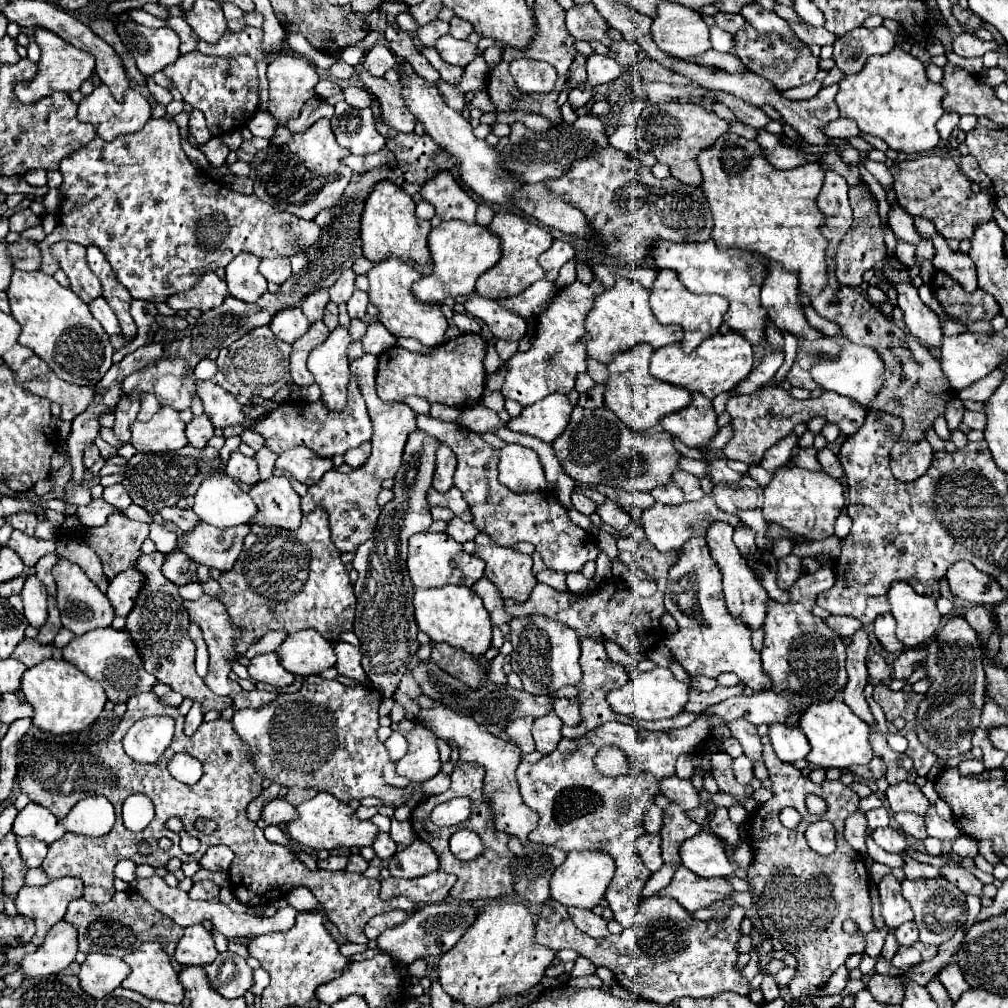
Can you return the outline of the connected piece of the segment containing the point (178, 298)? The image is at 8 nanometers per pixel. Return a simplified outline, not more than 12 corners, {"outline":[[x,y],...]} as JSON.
{"outline":[[215,272],[191,290],[167,298],[173,310],[219,306],[229,296]]}

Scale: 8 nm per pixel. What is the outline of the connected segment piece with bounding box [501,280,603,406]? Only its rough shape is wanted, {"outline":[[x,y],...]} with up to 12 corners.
{"outline":[[597,280],[559,290],[501,388],[529,406],[587,370]]}

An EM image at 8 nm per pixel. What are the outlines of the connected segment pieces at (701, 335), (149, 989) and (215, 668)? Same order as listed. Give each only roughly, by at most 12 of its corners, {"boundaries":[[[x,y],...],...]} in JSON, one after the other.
{"boundaries":[[[659,270],[649,298],[661,324],[683,326],[683,352],[715,336],[723,296],[691,294]],[[157,942],[123,960],[121,984],[151,1000],[181,1004],[183,986]],[[217,598],[183,602],[209,648],[205,684],[221,696],[241,692],[227,676],[239,628]]]}

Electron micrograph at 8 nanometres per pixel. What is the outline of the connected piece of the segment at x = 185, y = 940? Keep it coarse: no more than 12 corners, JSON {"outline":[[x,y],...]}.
{"outline":[[187,926],[173,958],[205,966],[217,956],[211,932]]}

